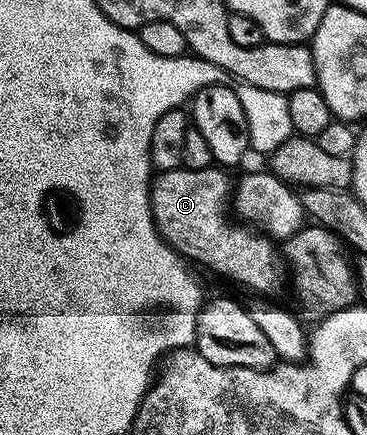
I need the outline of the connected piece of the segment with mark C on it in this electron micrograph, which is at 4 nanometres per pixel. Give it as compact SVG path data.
M176 169L158 174L151 184L153 220L166 243L186 260L202 263L211 271L218 271L223 278L254 291L257 297L265 297L261 295L271 294L281 279L281 267L277 264L279 251L273 248L272 238L248 226L236 227L229 223L225 206L231 203L231 187L229 191L229 179L224 174L228 175L221 169Z

